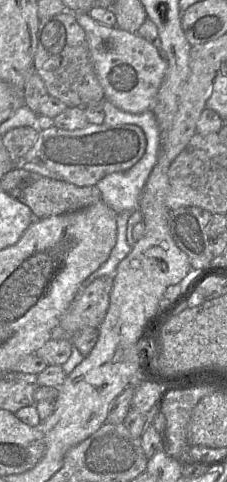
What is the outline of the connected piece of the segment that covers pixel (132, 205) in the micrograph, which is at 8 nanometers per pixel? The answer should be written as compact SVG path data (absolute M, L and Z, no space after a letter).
M103 101L102 107L105 114L103 122L105 125L135 125L142 129L146 137L147 145L145 153L132 168L124 172L115 172L109 174L96 184L101 193L101 200L116 214L121 212L133 212L138 209L139 198L158 159L160 150L159 125L155 115L151 111L146 111L140 114L132 114L118 109L108 101Z

